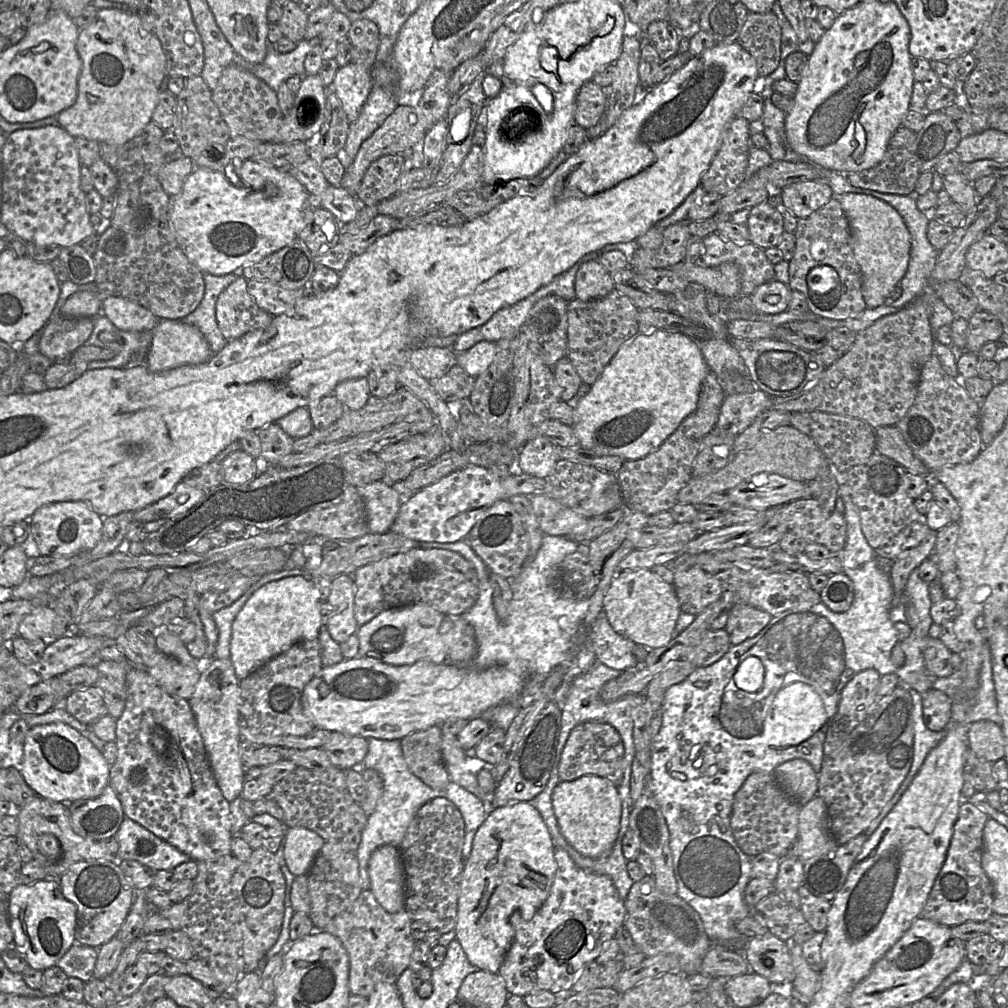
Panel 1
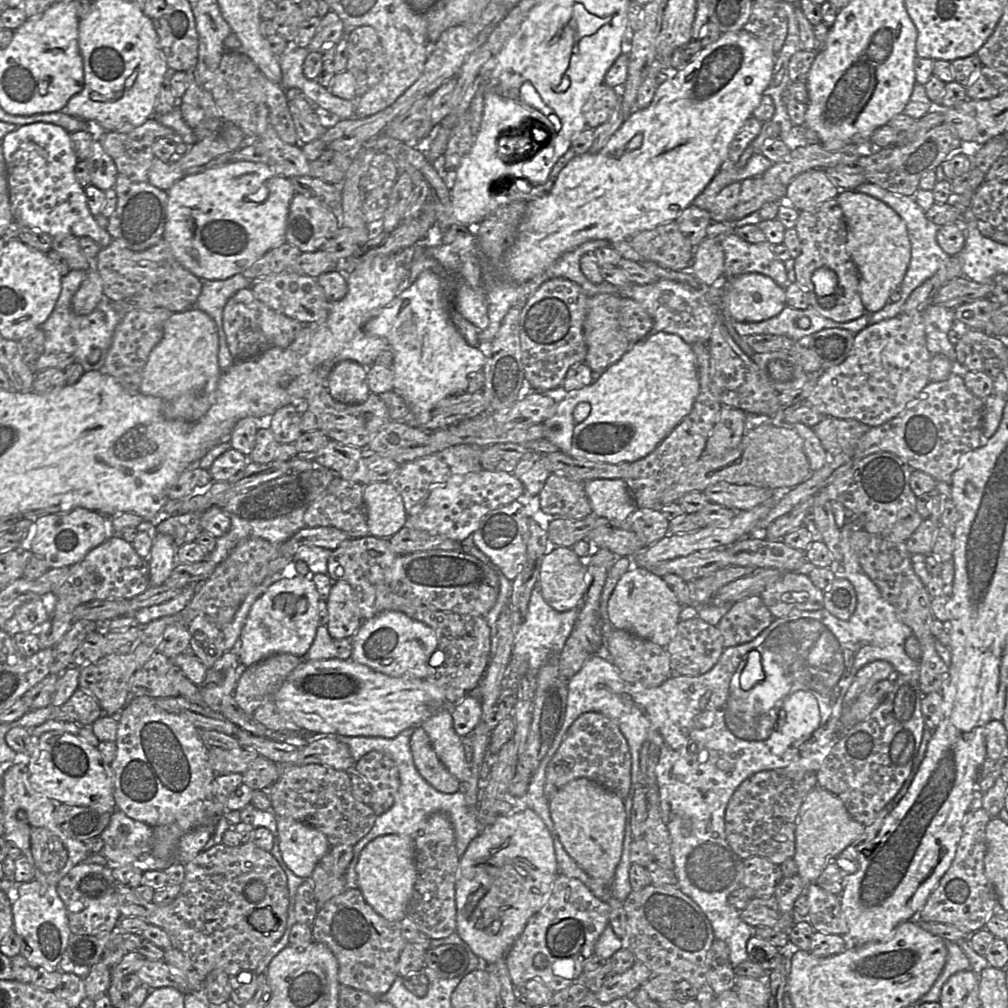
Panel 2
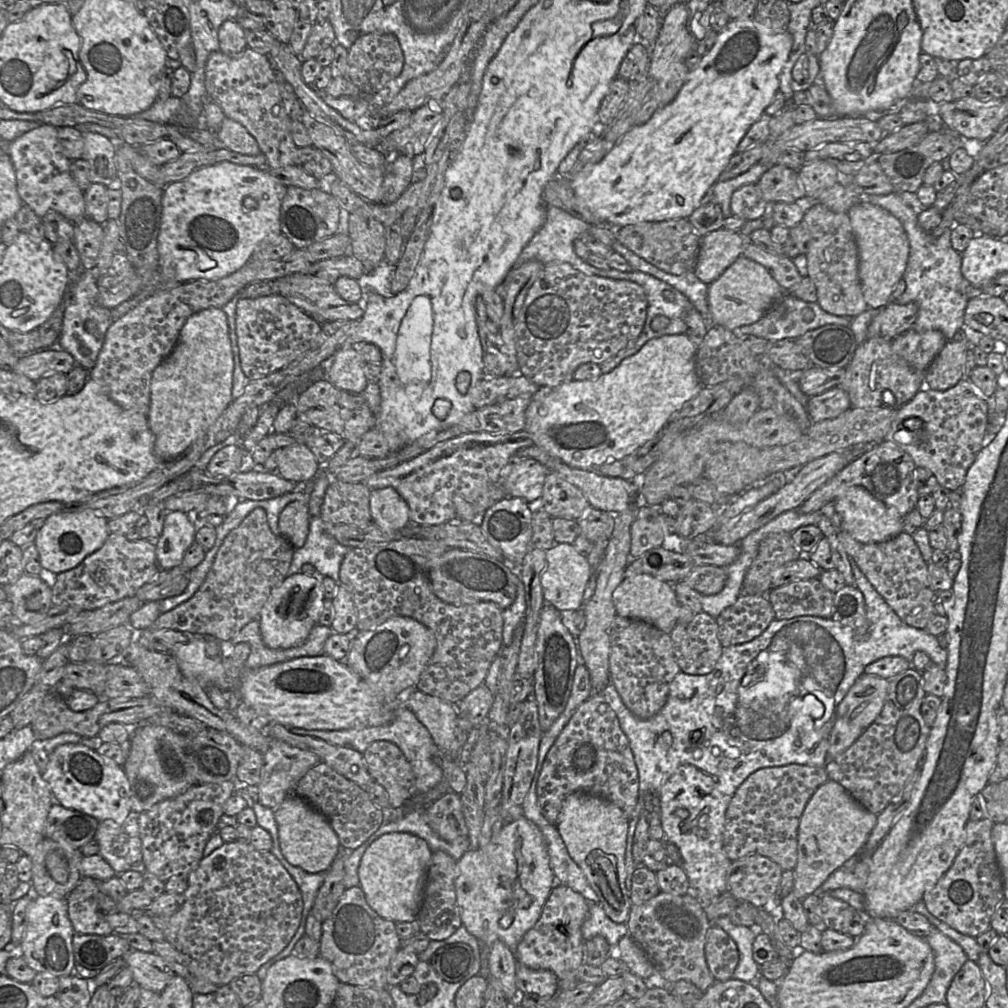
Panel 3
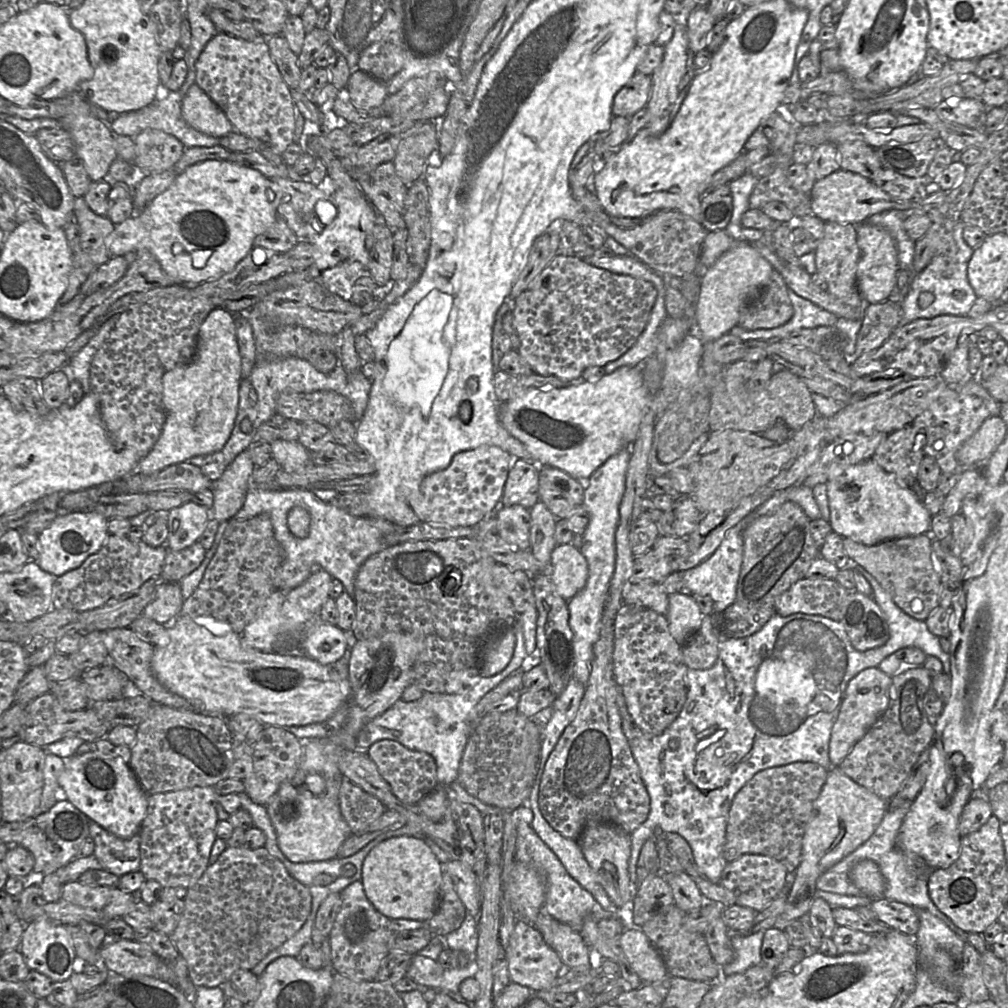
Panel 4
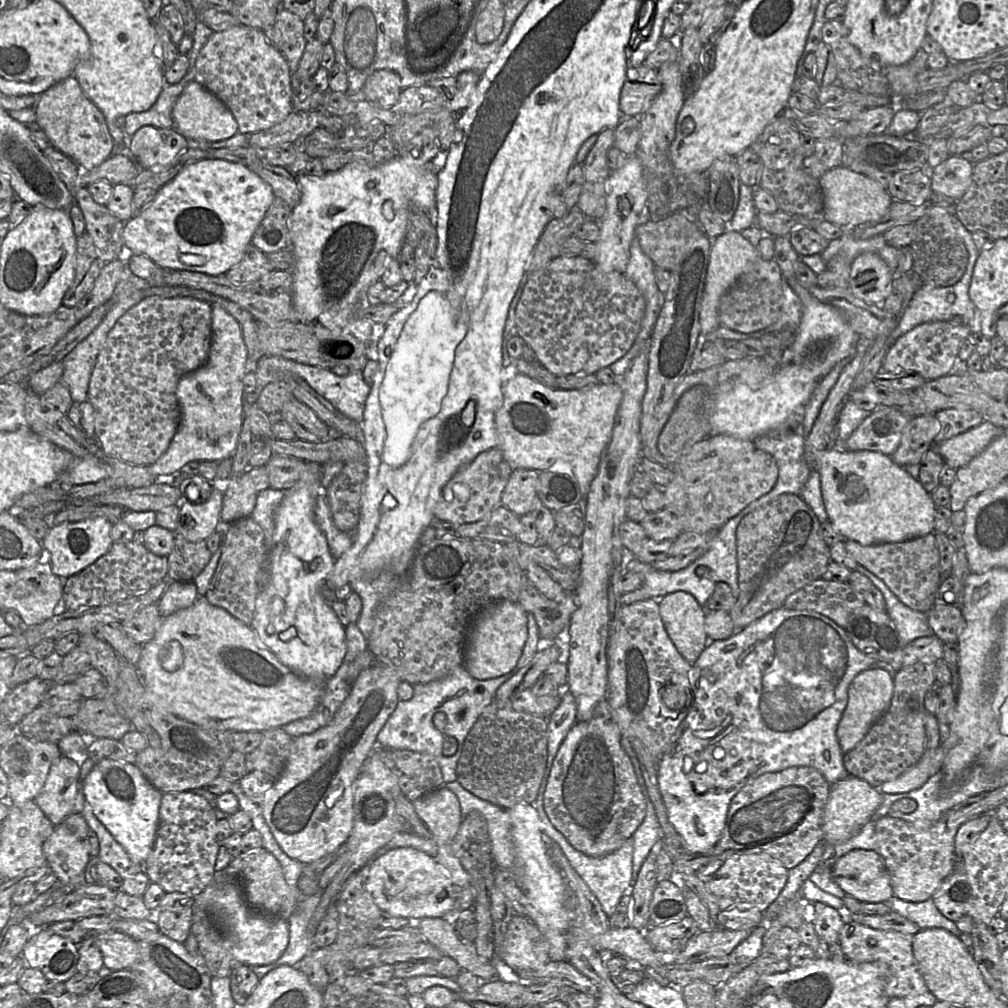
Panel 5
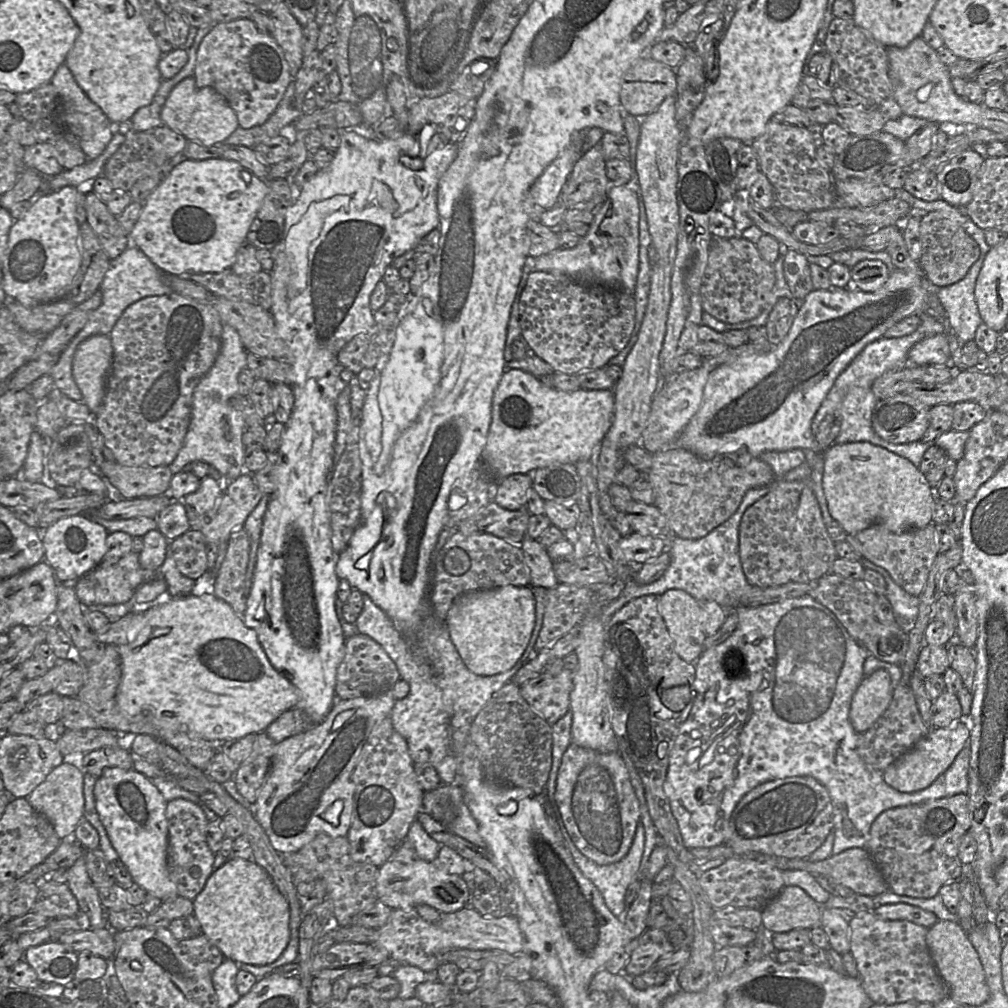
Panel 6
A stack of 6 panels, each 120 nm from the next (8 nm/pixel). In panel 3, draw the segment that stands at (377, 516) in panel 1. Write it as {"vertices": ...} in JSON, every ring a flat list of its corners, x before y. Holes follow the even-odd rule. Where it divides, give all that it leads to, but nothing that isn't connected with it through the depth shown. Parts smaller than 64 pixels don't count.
{"vertices":[[392,487,370,491,372,523,389,534,398,534,410,524,409,507]]}

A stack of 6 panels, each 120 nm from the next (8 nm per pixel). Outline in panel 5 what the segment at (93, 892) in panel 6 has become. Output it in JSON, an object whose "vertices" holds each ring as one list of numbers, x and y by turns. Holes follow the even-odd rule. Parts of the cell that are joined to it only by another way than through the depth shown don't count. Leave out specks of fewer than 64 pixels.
{"vertices":[[72,813,67,816,60,824,54,826,51,835,43,844,43,851,46,858,46,863,51,868,51,871,57,876,59,882,68,888,78,888,82,885,90,885,85,883,85,871,88,861,90,860,90,843,89,843,90,828,81,813]]}

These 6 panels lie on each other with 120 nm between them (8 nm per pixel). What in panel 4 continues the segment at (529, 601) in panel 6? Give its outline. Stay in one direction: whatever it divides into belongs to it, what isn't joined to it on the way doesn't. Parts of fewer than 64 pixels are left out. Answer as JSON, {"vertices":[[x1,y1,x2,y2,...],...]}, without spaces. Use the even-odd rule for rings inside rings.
{"vertices":[[506,627,496,633,480,654,480,675,491,677,502,672,512,659,515,643,516,637,512,628]]}

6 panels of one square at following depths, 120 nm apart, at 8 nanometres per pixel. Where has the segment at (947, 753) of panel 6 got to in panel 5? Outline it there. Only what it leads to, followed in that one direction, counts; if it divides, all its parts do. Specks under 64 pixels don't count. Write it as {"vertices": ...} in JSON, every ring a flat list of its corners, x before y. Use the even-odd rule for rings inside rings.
{"vertices":[[940,744,937,748,926,749,920,760,897,778,883,783,882,793,905,793,921,788,927,780,941,771,946,750]]}

